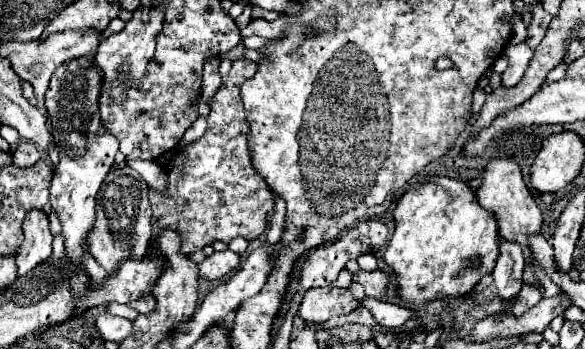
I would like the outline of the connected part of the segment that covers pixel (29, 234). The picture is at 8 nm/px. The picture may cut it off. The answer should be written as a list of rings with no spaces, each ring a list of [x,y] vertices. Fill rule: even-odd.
[[[31,210],[23,222],[23,244],[17,250],[19,276],[25,276],[33,266],[49,258],[51,254],[51,230],[49,220],[43,210]]]

